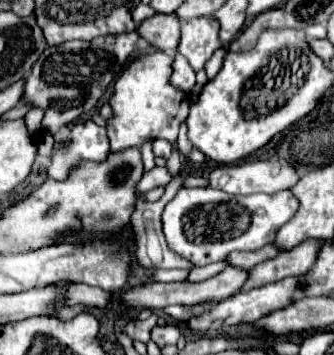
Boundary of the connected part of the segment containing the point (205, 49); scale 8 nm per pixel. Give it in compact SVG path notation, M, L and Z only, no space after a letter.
M197 17L183 23L179 53L187 57L193 71L199 71L219 47L219 25L215 25L215 17Z

